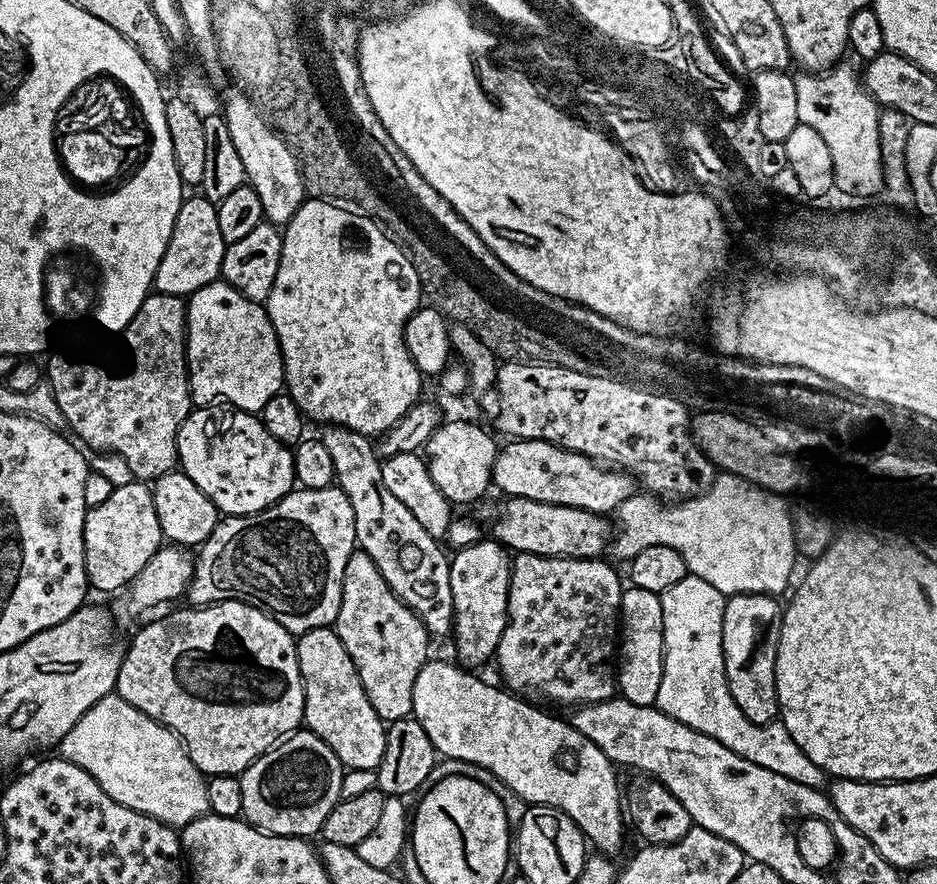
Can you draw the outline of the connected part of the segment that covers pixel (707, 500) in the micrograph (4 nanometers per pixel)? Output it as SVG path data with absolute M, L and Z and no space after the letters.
M731 474L717 475L702 496L672 502L667 506L651 494L634 494L616 507L614 535L610 541L611 559L630 562L638 550L646 550L646 546L670 546L670 550L678 550L678 554L682 554L691 575L702 578L702 582L710 582L710 586L726 598L759 592L767 596L787 593L793 583L792 567L798 561L798 553L793 513L788 513L787 506L780 500L783 499L779 495L769 494L743 476Z

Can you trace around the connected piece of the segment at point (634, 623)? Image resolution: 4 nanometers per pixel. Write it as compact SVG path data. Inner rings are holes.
M625 587L618 621L618 692L623 699L647 708L655 705L664 669L664 627L660 593Z

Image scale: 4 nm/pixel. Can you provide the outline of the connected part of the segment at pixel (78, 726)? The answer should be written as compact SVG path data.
M118 694L94 702L60 739L58 751L74 766L82 766L114 802L153 816L161 824L183 826L208 812L207 779L194 766L184 741Z

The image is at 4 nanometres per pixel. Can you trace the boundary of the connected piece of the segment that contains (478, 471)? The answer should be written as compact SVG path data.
M451 420L441 424L427 442L426 459L430 478L434 478L434 486L438 486L438 490L442 490L442 494L454 506L472 504L492 484L492 467L498 444L492 441L493 433L487 427L479 428L468 420Z

